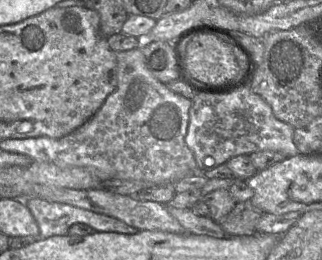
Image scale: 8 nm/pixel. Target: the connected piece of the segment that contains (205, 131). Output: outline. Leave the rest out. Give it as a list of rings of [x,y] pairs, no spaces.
[[[242,84],[221,94],[198,93],[193,97],[189,110],[185,143],[194,155],[198,171],[205,172],[226,163],[234,156],[249,155],[257,151],[271,150],[281,152],[286,157],[295,156],[299,154],[299,151],[293,142],[293,132],[294,128],[277,119],[270,105],[261,96],[254,93],[250,85],[245,86]]]

